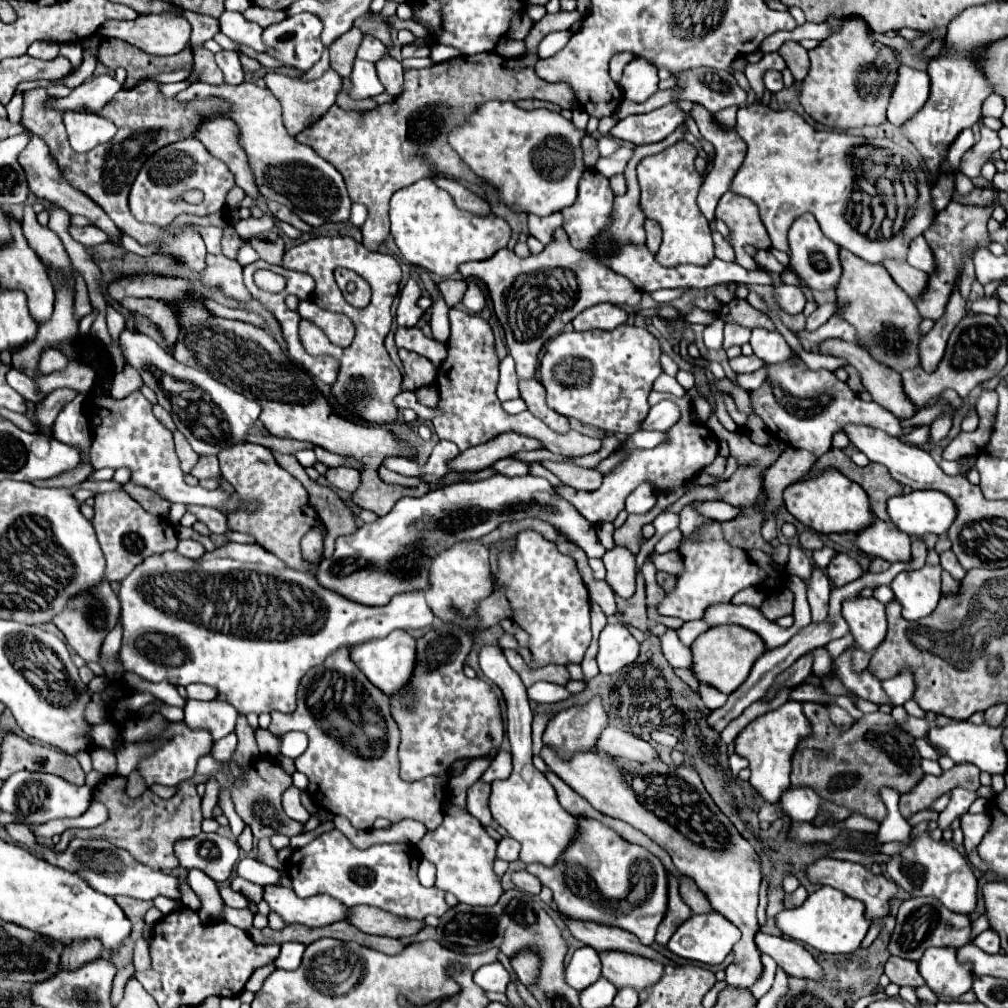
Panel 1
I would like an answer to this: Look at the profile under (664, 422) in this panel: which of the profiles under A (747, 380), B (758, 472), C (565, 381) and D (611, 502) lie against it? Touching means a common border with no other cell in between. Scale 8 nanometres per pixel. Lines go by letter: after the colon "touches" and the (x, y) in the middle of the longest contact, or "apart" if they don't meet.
A: apart
B: apart
C: touches (645, 417)
D: touches (676, 404)

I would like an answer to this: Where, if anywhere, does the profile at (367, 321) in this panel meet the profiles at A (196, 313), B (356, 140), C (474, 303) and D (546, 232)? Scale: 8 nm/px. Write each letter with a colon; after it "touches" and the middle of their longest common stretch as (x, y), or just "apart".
A: touches (362, 421)
B: touches (368, 248)
C: apart
D: apart

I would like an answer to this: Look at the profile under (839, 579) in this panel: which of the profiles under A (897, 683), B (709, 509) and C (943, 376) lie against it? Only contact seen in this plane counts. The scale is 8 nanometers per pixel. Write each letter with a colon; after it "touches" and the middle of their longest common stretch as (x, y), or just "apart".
A: apart
B: apart
C: apart

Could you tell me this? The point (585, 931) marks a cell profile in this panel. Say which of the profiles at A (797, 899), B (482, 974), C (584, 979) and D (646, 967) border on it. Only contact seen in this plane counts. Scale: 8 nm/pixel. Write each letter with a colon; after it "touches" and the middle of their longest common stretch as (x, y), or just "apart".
A: apart
B: apart
C: touches (592, 947)
D: touches (633, 953)

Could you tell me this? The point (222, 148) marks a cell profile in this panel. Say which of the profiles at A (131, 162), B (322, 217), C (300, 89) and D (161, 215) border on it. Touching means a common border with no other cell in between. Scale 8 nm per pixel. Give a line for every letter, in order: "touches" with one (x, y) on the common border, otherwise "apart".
A: touches (204, 119)
B: touches (245, 154)
C: apart
D: touches (216, 158)

